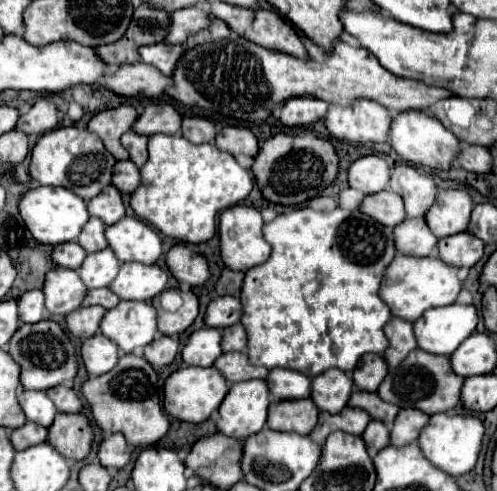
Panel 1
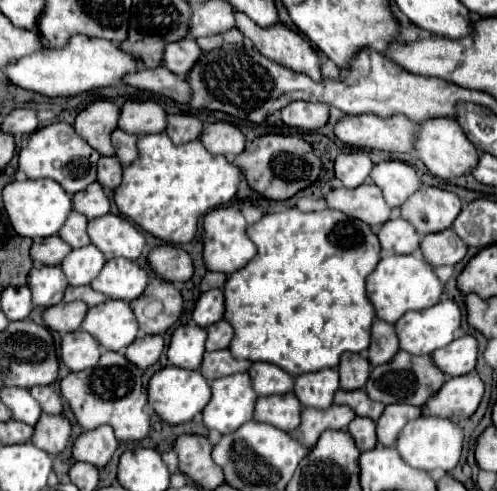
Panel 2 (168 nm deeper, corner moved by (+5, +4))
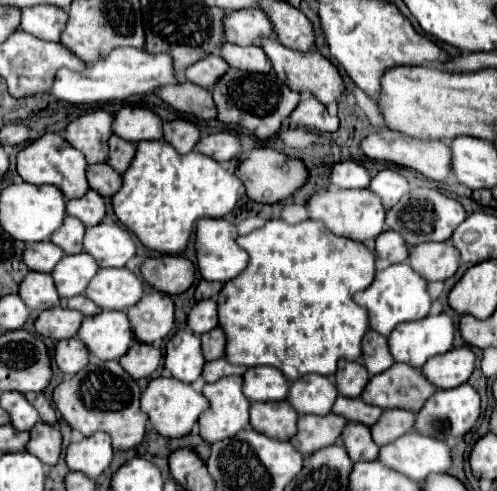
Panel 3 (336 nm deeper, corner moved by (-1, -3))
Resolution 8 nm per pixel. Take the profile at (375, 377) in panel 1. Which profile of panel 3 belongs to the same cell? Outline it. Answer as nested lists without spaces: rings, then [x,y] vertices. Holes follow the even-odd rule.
[[[342,359],[338,363],[338,371],[336,371],[336,387],[342,395],[346,397],[360,397],[364,387],[368,385],[370,375],[366,371],[366,367],[358,361],[346,361]]]

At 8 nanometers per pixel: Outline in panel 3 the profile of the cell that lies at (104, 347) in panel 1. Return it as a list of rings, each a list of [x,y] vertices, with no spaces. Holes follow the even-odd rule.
[[[72,337],[72,339],[58,341],[54,359],[56,359],[56,365],[58,365],[64,373],[74,375],[74,373],[82,371],[82,369],[88,365],[90,353],[88,353],[88,347],[86,347],[78,337]]]

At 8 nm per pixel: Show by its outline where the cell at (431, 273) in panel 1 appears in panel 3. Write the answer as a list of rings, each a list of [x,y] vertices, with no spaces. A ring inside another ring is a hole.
[[[408,263],[390,265],[388,269],[378,271],[374,277],[374,283],[368,289],[356,293],[354,299],[358,301],[358,305],[368,309],[370,327],[374,331],[380,331],[380,335],[384,337],[390,337],[390,333],[398,323],[424,319],[432,305],[432,297],[428,293],[428,281],[422,275],[418,275]]]

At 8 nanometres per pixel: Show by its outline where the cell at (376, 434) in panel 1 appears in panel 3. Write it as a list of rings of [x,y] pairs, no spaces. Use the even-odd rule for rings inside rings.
[[[348,423],[348,429],[344,429],[344,435],[342,435],[342,443],[354,461],[378,459],[380,447],[372,441],[370,427],[362,423]]]

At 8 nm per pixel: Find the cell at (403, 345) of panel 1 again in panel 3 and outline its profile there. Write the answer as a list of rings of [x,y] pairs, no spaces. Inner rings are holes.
[[[372,329],[364,335],[362,351],[364,351],[362,359],[364,359],[364,365],[366,365],[370,375],[378,375],[394,365],[394,357],[390,353],[388,339]]]

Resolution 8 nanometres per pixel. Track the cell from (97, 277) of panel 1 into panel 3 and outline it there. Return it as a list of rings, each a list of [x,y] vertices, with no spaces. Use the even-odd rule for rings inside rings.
[[[88,253],[78,255],[66,255],[52,273],[56,289],[60,291],[60,297],[74,297],[84,293],[92,277],[100,271],[96,259]]]

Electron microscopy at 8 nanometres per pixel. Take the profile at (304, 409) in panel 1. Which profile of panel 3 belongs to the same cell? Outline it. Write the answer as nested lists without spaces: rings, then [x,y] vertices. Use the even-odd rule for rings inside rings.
[[[288,401],[252,403],[250,425],[274,439],[290,439],[298,431],[298,413]]]

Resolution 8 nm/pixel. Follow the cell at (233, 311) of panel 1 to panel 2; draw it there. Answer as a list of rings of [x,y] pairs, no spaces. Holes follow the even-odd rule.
[[[214,288],[214,290],[204,292],[198,298],[194,312],[192,312],[192,318],[198,326],[208,328],[210,324],[222,320],[222,314],[224,314],[224,294],[222,294],[222,290]]]

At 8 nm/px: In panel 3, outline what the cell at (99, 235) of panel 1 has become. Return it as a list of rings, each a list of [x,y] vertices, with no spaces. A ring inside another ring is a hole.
[[[70,217],[64,219],[64,227],[60,227],[60,231],[56,231],[56,235],[52,235],[52,243],[56,243],[64,253],[82,253],[82,239],[84,239],[84,231],[86,227],[80,223],[80,219]]]

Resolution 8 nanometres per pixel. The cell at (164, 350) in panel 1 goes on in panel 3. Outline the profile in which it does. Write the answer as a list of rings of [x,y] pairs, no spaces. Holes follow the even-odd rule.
[[[134,341],[132,347],[128,349],[128,353],[120,359],[120,365],[134,379],[142,379],[142,377],[148,377],[156,371],[156,367],[160,365],[160,359],[162,359],[162,353],[156,345]]]

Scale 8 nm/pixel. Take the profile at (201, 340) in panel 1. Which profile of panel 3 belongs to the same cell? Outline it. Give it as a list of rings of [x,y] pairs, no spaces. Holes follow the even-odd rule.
[[[178,331],[166,345],[166,357],[164,367],[172,373],[172,377],[194,383],[204,369],[204,353],[202,353],[202,341],[196,333],[190,331]]]

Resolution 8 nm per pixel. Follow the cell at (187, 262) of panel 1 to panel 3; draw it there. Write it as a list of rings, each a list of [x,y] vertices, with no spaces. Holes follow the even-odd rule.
[[[160,255],[144,261],[142,275],[158,291],[178,295],[194,283],[194,265],[180,255]]]

